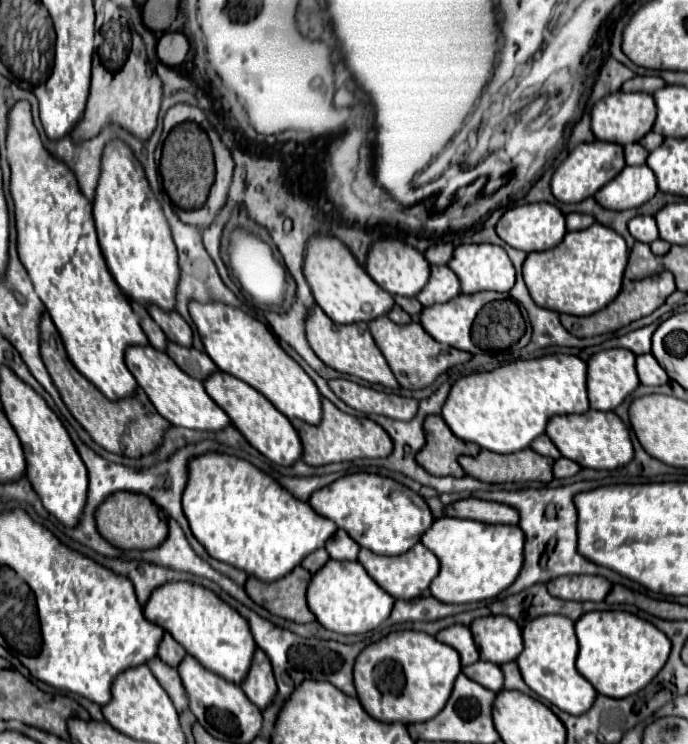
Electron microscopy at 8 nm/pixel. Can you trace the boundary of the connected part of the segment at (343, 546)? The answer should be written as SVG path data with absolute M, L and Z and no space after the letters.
M338 530L334 540L330 544L326 544L326 552L330 554L332 560L356 560L360 546L346 532Z

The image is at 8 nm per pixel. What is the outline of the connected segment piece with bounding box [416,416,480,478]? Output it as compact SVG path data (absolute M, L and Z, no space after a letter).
M442 416L426 418L426 448L418 452L416 462L432 476L466 476L462 466L458 464L458 456L478 456L478 444L464 442L452 434L452 430L444 424Z

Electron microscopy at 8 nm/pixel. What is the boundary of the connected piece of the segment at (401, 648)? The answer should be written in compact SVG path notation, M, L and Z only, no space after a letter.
M404 630L370 644L354 664L358 700L366 712L380 722L416 724L428 722L446 706L456 676L462 672L460 654L426 632Z

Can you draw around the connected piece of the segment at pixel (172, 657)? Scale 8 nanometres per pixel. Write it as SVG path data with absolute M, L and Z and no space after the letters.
M166 632L166 634L164 634L164 640L162 640L162 644L160 644L160 650L158 650L158 658L160 658L164 664L168 664L168 666L178 668L180 662L184 660L184 656L186 656L186 650Z

